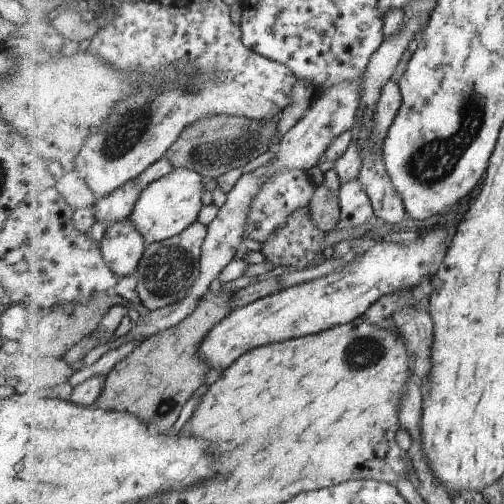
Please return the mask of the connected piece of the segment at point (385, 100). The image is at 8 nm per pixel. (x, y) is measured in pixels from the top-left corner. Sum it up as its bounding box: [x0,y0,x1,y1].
[370,81,403,150]

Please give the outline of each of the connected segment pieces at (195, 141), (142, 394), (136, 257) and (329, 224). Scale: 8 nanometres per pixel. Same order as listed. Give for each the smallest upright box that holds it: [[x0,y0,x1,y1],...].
[[165,115,281,178],[96,292,234,432],[100,216,146,277],[309,182,342,233]]

